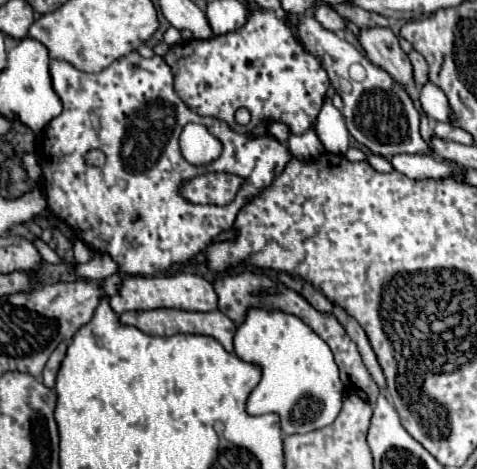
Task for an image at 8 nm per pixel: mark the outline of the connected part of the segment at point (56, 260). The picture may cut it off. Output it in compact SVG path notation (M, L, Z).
M37 237L37 239L35 239L35 247L37 247L37 249L39 249L39 253L41 253L41 257L48 263L51 264L60 264L63 263L64 260L61 259L56 253L55 251L53 251L47 243L43 243L43 239L39 239L39 237Z

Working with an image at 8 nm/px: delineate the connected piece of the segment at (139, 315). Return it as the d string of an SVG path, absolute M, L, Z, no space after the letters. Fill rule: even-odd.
M153 309L153 311L129 311L119 315L121 323L125 325L135 325L147 335L177 335L177 333L193 333L193 335L209 335L217 339L225 351L233 353L233 337L237 333L237 325L223 315L221 311L209 311L209 313L193 313L193 311L181 311L181 309Z

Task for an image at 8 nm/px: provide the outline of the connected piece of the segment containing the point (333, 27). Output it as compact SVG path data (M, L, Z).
M317 7L315 9L315 19L321 23L321 27L325 27L327 31L341 31L345 29L345 21L331 9L331 7Z

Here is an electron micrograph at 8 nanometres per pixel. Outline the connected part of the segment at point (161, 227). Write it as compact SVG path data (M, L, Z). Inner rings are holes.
M137 51L113 61L107 69L99 73L83 73L75 69L71 63L51 59L49 61L53 89L57 91L63 113L55 117L45 133L43 133L43 189L47 195L47 205L55 217L71 227L71 231L87 243L91 249L99 253L111 255L111 259L119 265L121 275L143 275L153 277L163 273L173 263L187 263L201 249L205 249L221 231L231 229L237 217L237 211L249 203L249 199L257 197L265 187L281 175L285 163L291 159L291 151L285 143L275 139L273 135L253 137L251 133L235 133L219 119L209 119L189 111L181 97L173 87L173 71L163 57L145 59ZM187 123L205 125L217 139L223 143L223 153L209 165L191 165L185 161L179 149L179 135ZM93 149L105 153L107 161L103 167L87 165L85 155ZM209 171L225 171L239 175L243 185L237 193L237 199L225 207L215 205L193 205L187 203L179 193L179 183L183 179L209 173Z

